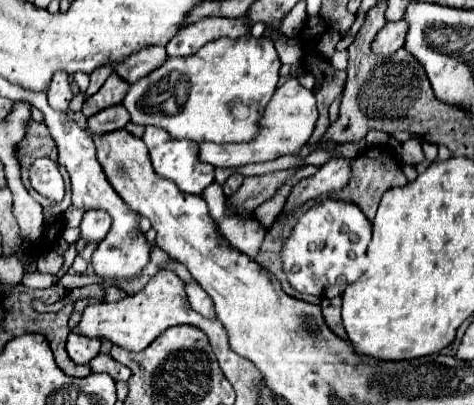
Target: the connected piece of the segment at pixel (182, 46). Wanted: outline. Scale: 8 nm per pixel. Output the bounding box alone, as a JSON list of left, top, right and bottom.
[166,17,248,57]

